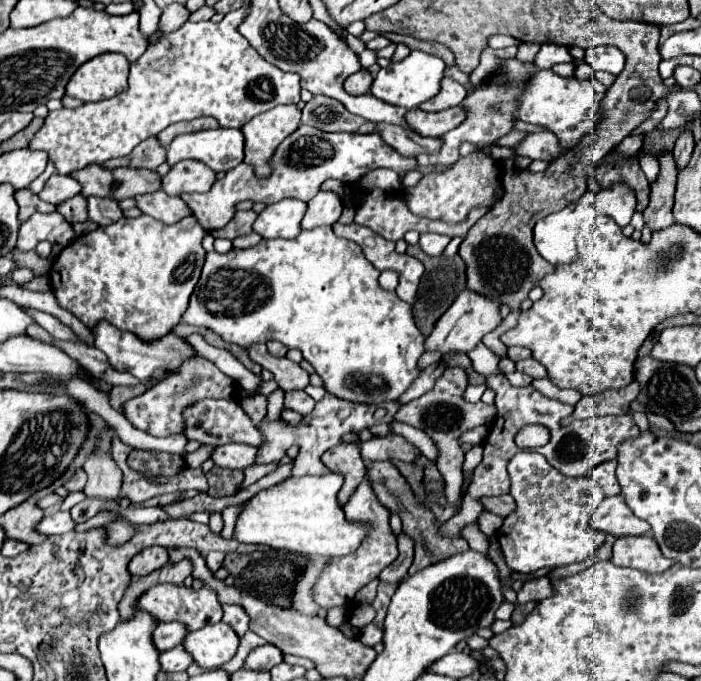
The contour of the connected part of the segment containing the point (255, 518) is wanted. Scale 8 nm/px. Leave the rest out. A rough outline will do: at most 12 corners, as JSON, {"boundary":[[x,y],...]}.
{"boundary":[[343,477],[285,481],[245,501],[233,539],[323,557],[353,553],[369,527],[337,505]]}

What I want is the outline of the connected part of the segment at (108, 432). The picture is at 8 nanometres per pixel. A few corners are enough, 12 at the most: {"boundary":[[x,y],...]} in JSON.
{"boundary":[[111,427],[83,463],[87,497],[119,503],[123,473]]}

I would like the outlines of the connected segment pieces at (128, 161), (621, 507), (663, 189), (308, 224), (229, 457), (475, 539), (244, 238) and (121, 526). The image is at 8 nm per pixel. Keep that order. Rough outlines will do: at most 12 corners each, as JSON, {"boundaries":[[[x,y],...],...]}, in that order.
{"boundaries":[[[155,137],[131,151],[103,163],[107,169],[145,167],[157,169],[165,163],[167,149]],[[623,495],[607,497],[591,527],[613,537],[647,535],[647,521],[627,509]],[[671,153],[659,157],[661,173],[643,211],[651,233],[673,223],[677,169]],[[317,193],[307,203],[301,229],[333,225],[341,215],[335,193]],[[219,445],[215,465],[245,469],[255,463],[257,447]],[[477,525],[463,529],[469,547],[487,553],[487,537]],[[257,233],[241,235],[233,239],[235,249],[251,247],[261,241]],[[123,521],[105,525],[107,545],[127,543],[135,527]]]}

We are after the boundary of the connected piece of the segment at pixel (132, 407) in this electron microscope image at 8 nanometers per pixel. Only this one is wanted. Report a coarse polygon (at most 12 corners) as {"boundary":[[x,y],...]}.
{"boundary":[[205,357],[125,403],[153,437],[185,431],[183,409],[239,399],[237,383]]}

